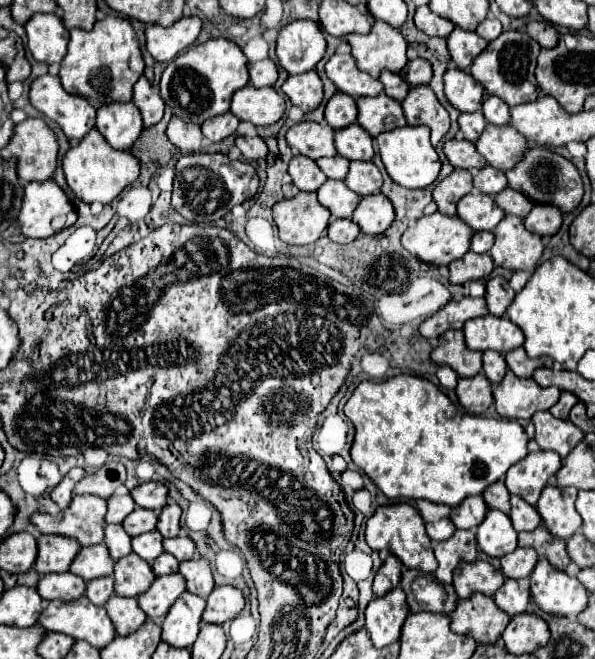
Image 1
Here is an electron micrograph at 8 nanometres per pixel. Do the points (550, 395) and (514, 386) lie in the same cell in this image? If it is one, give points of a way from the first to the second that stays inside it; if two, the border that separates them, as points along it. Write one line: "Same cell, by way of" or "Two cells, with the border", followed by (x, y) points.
Same cell, by way of (532, 396)

